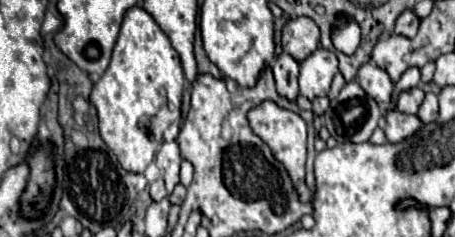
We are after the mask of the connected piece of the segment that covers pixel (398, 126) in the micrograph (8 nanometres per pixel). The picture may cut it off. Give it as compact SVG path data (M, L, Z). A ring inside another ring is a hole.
M391 109L389 113L385 113L383 119L385 119L383 131L387 135L387 141L391 143L399 143L401 139L411 137L421 127L421 121L415 115L407 115L397 109Z

